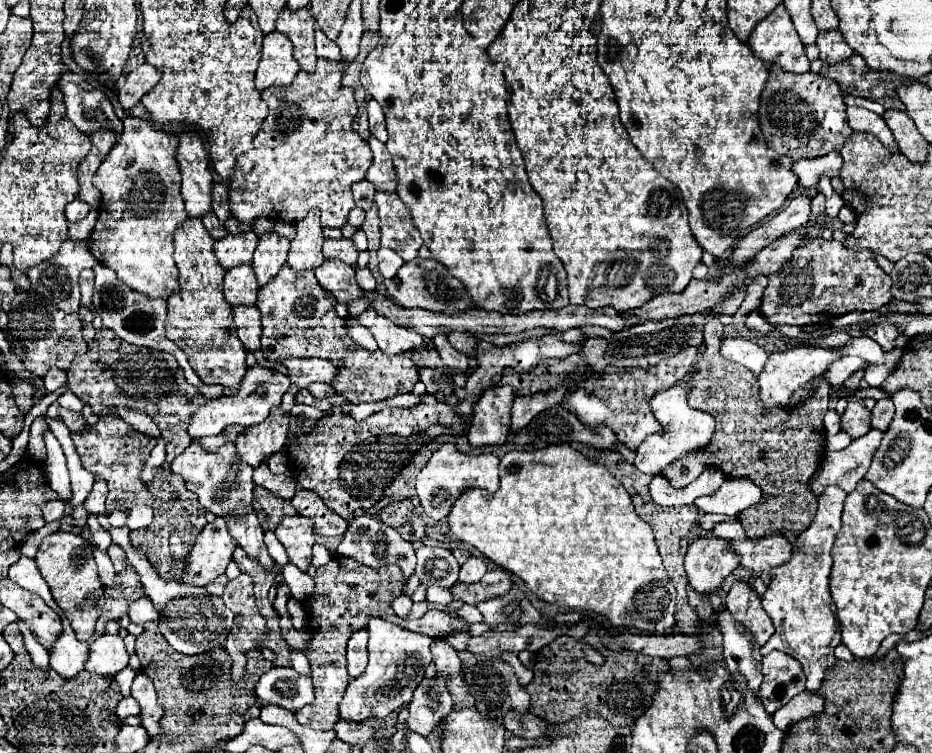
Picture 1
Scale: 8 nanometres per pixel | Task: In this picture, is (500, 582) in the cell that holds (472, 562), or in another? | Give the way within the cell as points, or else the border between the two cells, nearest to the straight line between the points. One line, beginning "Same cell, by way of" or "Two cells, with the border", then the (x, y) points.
Two cells, with the border (458, 582), (464, 584), (478, 583), (485, 576), (485, 573), (487, 573), (489, 569)

